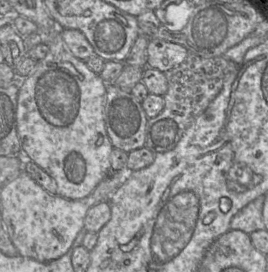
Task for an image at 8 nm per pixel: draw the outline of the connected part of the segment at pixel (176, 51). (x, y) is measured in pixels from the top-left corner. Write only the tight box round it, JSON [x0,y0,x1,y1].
[147,38,188,73]

